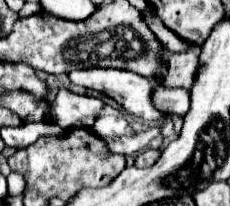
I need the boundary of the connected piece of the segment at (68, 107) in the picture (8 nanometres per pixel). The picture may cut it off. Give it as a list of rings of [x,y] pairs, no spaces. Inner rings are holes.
[[[61,87],[53,101],[53,111],[51,111],[51,117],[47,119],[47,123],[53,123],[53,125],[59,125],[61,129],[65,129],[81,117],[97,117],[97,113],[103,107],[105,107],[105,103],[101,99],[77,95],[77,93],[71,93],[69,89]]]

